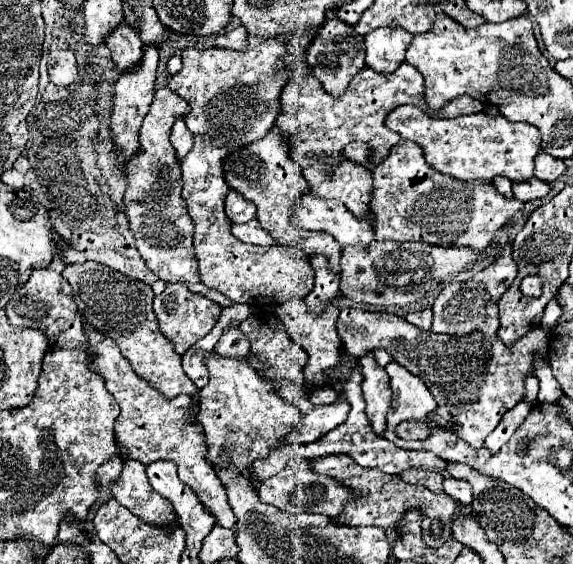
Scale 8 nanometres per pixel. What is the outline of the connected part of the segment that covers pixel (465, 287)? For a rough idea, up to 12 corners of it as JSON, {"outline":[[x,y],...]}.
{"outline":[[517,262],[493,264],[453,282],[433,302],[431,332],[495,334],[497,302]]}

